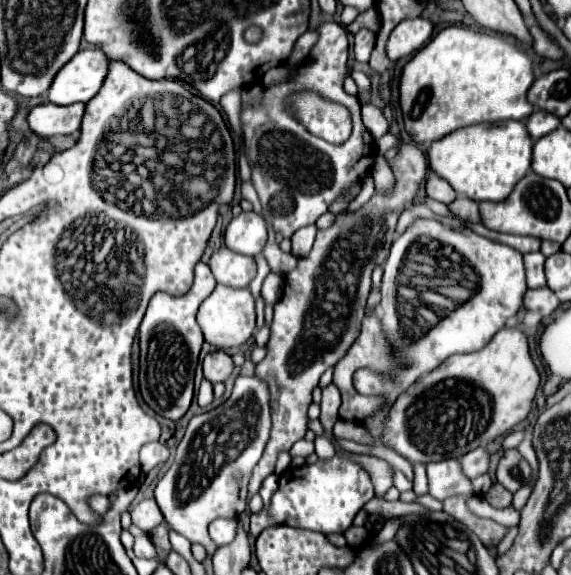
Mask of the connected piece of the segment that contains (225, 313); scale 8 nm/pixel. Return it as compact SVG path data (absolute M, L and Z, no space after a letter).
M216 285L212 295L208 295L200 309L198 309L198 325L204 333L204 339L220 349L240 347L244 345L256 327L256 313L254 313L254 297L248 289L232 289L224 285Z

